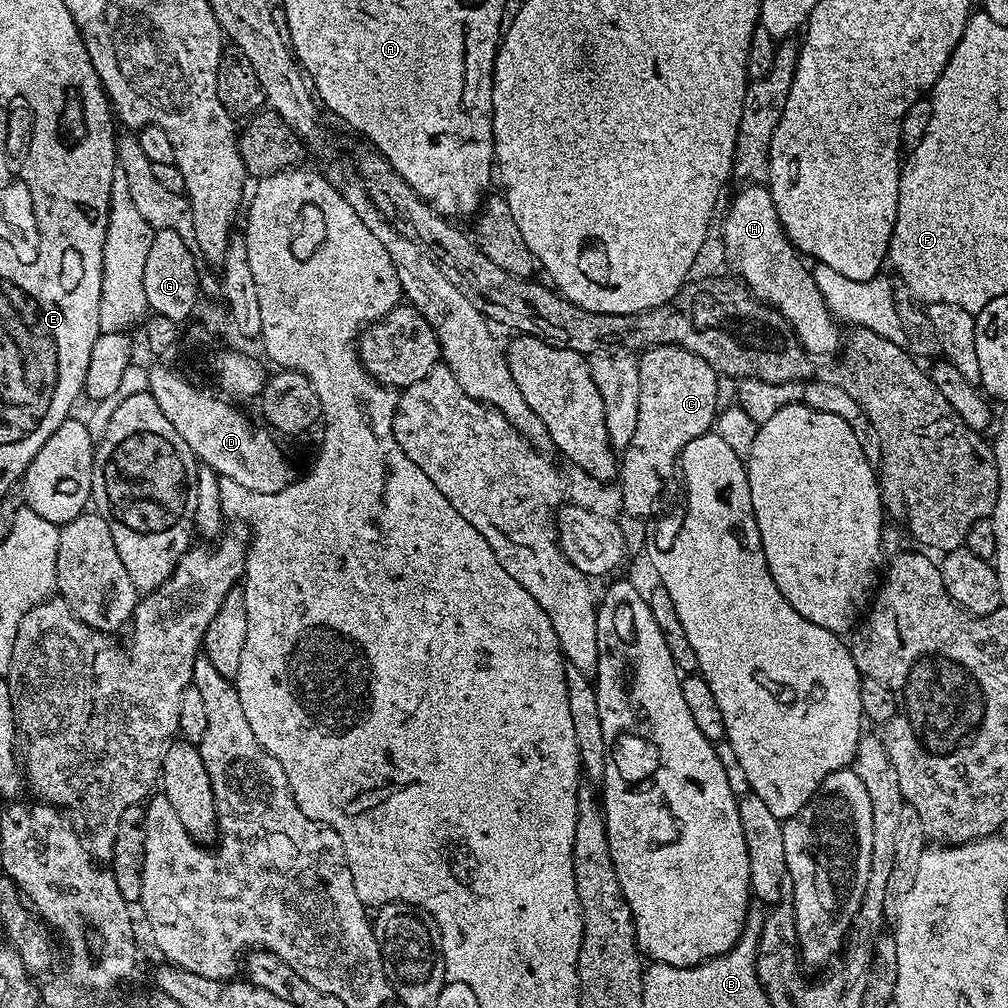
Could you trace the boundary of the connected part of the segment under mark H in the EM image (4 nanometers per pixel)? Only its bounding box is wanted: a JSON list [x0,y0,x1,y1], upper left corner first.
[724,182,842,356]

